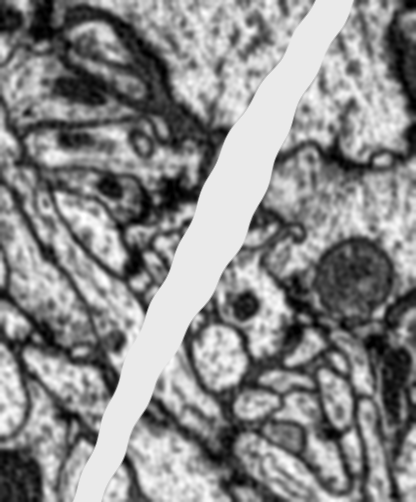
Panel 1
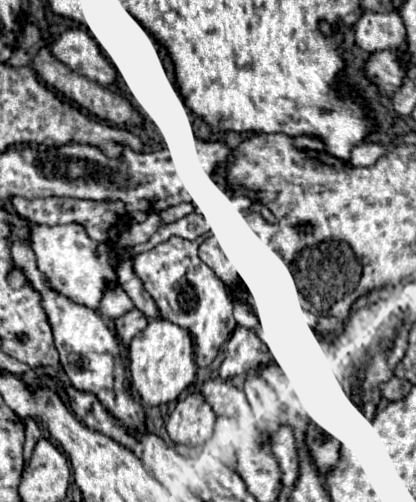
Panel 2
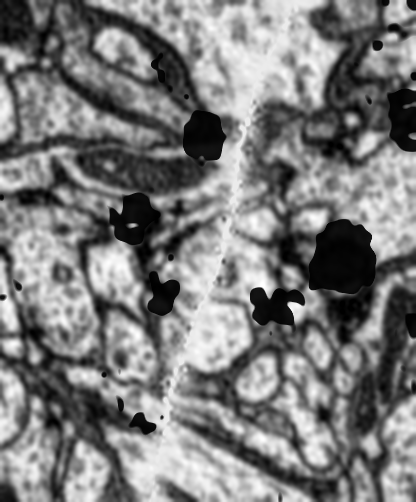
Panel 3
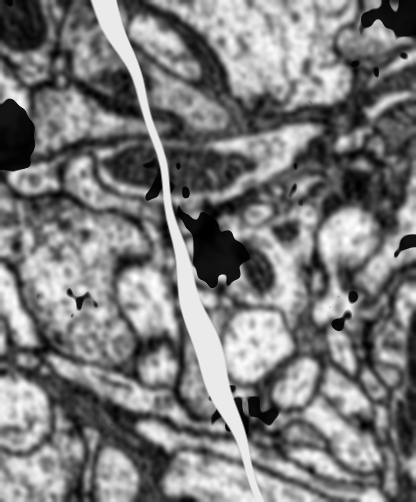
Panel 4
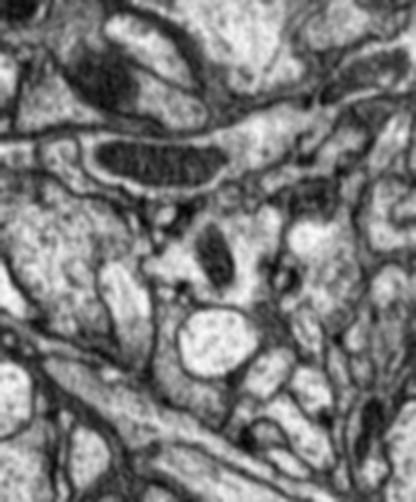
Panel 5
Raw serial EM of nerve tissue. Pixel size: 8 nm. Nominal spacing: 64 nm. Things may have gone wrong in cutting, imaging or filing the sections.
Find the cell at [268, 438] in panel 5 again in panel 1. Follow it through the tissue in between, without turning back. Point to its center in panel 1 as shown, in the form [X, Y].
[285, 434]

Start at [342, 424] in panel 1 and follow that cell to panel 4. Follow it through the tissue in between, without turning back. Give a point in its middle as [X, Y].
[343, 353]

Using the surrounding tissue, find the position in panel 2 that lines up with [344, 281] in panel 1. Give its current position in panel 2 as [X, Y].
[317, 274]

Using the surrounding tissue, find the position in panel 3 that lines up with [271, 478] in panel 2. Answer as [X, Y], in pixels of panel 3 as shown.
[326, 451]

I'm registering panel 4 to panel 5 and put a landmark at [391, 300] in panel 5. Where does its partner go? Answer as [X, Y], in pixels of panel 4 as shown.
[415, 308]

